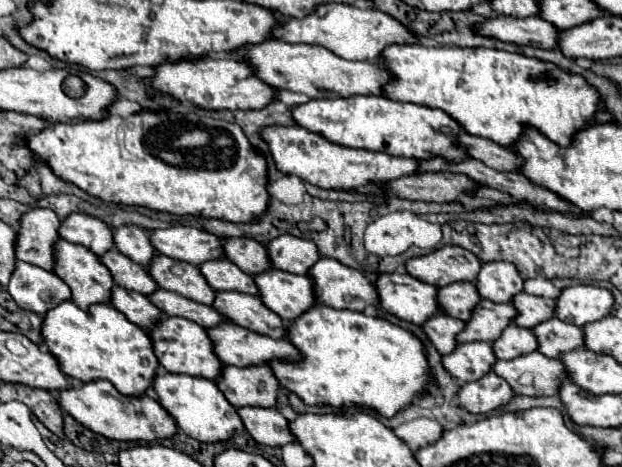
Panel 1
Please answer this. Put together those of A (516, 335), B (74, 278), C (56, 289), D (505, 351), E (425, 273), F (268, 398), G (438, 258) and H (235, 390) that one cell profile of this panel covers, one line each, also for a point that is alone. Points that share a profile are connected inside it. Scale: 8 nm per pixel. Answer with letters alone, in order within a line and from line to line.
A D
B
C
E G
F H

